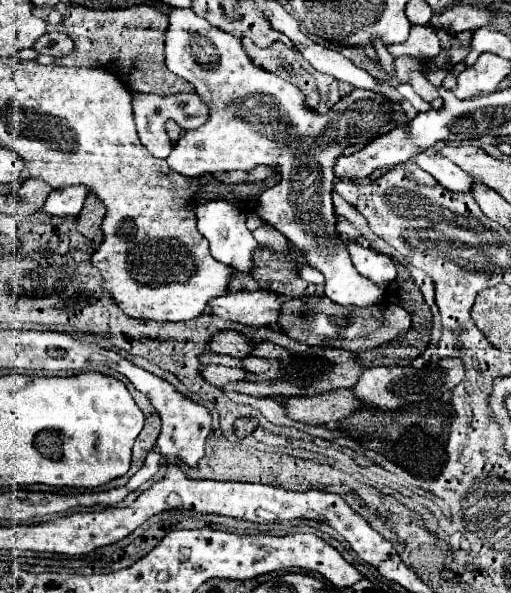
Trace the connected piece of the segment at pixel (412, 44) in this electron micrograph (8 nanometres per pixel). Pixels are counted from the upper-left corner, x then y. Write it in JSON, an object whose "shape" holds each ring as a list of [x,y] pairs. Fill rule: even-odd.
{"shape":[[[412,26],[410,28],[410,36],[406,42],[392,44],[392,48],[388,48],[396,58],[398,56],[408,56],[408,58],[416,58],[416,60],[430,60],[430,56],[438,56],[440,54],[440,42],[436,32],[432,32],[432,28],[426,26]]]}

